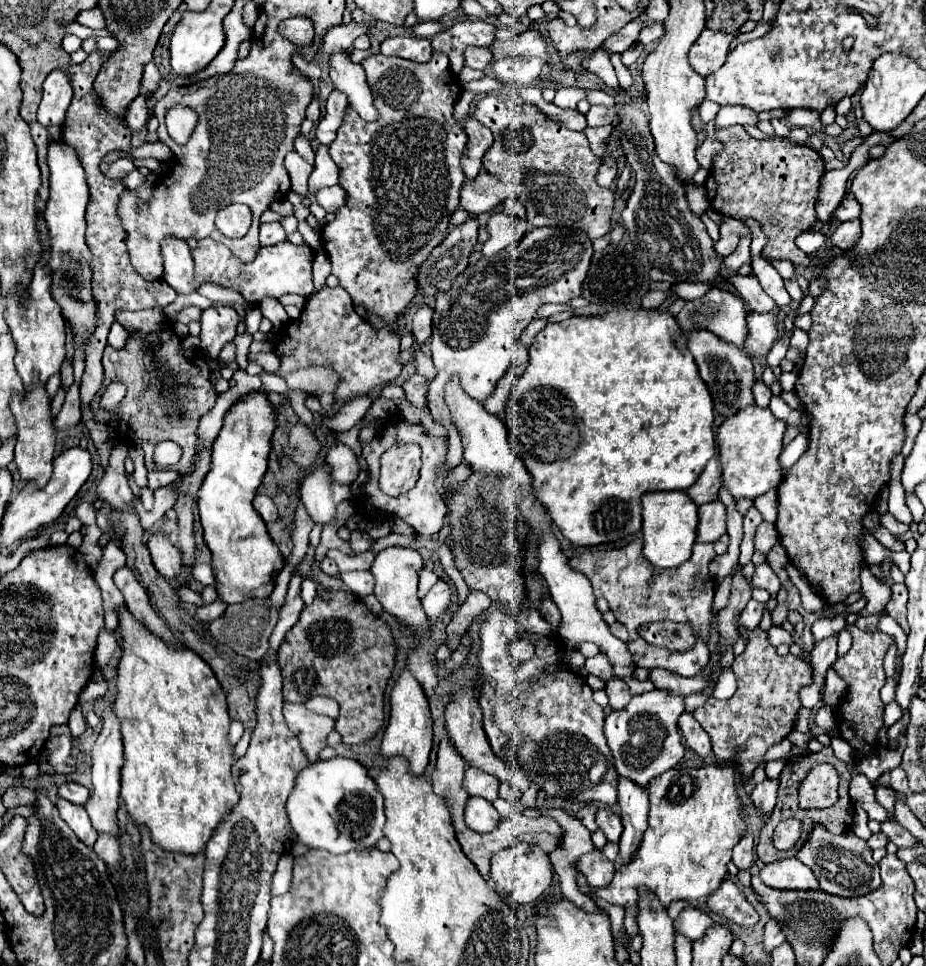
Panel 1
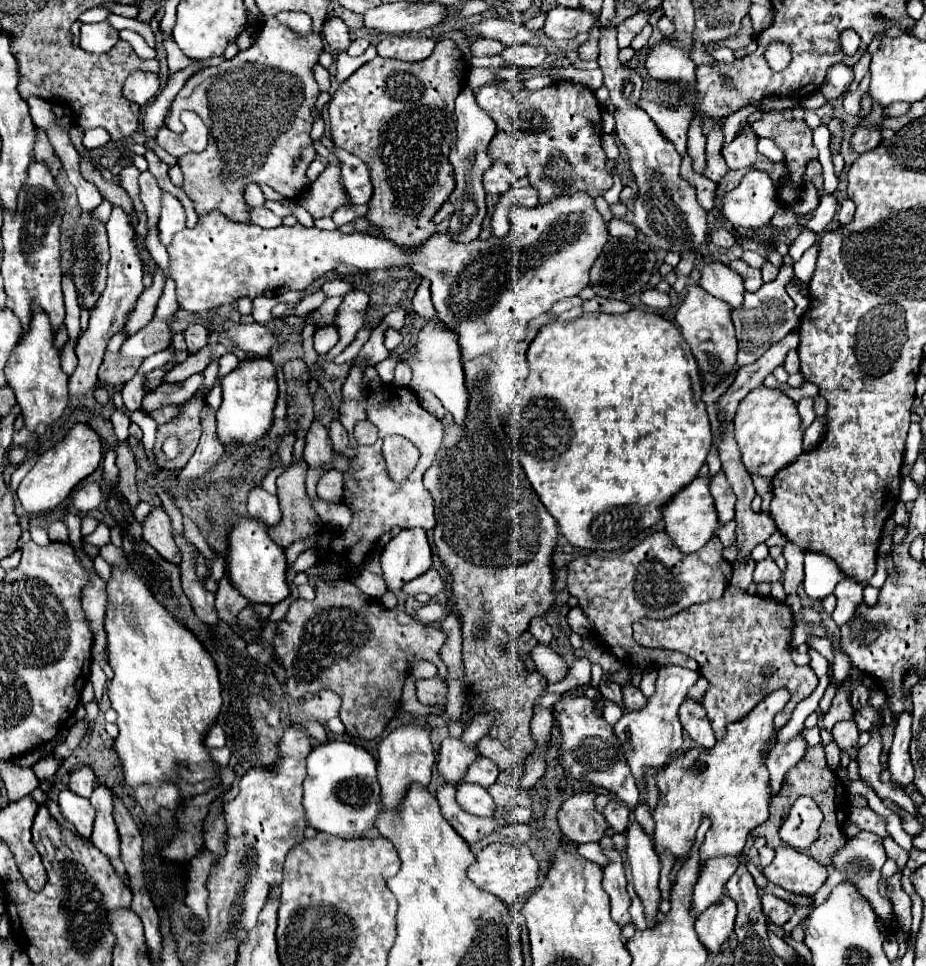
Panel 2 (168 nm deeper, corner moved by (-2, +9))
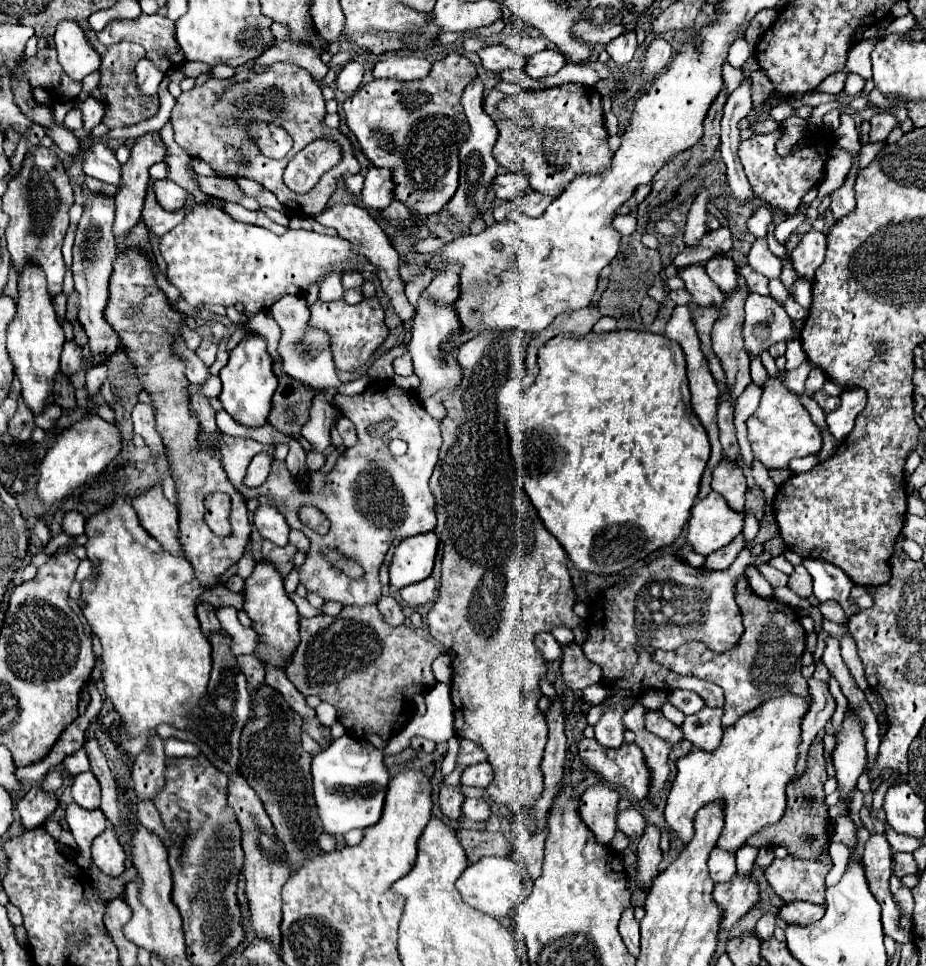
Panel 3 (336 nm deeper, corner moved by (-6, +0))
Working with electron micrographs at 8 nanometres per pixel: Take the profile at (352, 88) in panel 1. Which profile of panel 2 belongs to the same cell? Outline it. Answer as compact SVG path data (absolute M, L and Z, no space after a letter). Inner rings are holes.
M330 15L322 27L322 33L324 33L324 39L332 51L346 51L350 47L348 27L340 17Z

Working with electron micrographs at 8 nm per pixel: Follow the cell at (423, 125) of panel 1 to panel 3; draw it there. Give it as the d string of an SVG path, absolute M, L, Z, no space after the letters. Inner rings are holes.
M448 54L442 60L432 64L432 70L426 78L414 82L396 82L396 80L372 80L362 84L352 98L346 98L342 110L348 128L360 142L364 156L378 168L392 170L394 182L394 200L402 202L408 210L420 216L440 212L458 188L458 148L468 138L468 122L460 108L460 96L464 88L478 76L476 66L462 54Z

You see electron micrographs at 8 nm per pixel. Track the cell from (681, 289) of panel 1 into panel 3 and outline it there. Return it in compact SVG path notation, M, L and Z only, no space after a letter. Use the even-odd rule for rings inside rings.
M748 264L740 266L738 272L746 278L746 286L748 286L750 292L756 292L756 294L762 294L762 296L768 296L768 294L770 294L770 292L768 292L768 278L766 278L766 276L754 272Z

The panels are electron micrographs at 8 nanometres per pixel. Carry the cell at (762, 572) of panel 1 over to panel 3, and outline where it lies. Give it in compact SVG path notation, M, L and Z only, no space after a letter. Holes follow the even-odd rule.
M768 564L758 566L758 570L760 570L760 574L770 582L772 588L780 588L780 586L786 586L786 584L788 584L788 576L786 576L784 572L780 572L780 570L768 566Z

